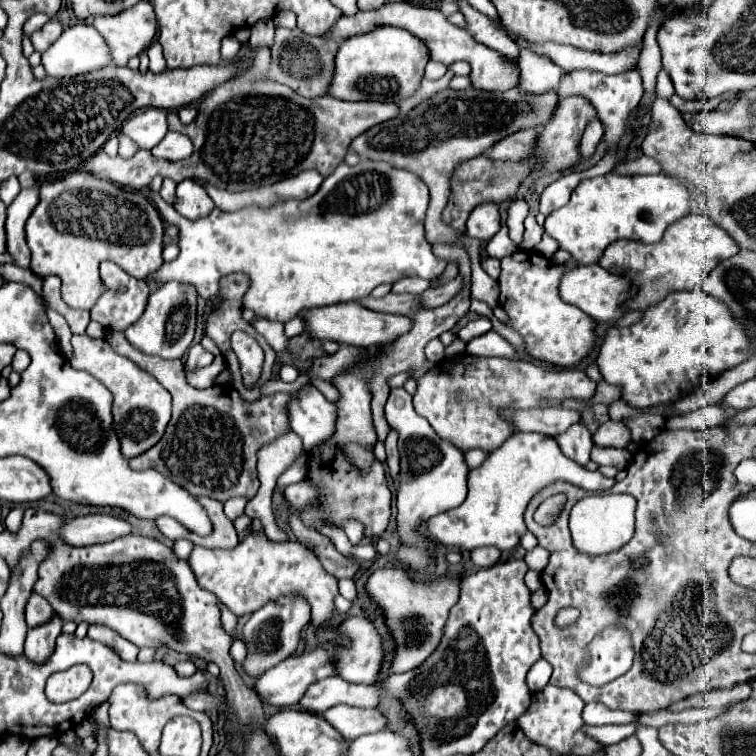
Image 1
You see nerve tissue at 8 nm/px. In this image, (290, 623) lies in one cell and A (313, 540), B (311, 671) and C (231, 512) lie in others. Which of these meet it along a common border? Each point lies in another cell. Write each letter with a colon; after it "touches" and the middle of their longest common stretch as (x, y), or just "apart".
A: apart
B: touches (278, 664)
C: apart

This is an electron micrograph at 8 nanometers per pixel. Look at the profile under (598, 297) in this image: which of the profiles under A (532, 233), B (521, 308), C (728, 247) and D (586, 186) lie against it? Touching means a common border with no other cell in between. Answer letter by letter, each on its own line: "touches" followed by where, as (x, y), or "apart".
A: apart
B: touches (571, 303)
C: touches (614, 273)
D: touches (585, 264)

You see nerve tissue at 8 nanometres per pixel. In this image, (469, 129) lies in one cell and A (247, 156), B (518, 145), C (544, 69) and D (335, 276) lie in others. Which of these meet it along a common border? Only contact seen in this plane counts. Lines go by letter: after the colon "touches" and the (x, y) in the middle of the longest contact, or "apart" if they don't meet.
A: touches (370, 128)
B: touches (506, 136)
C: touches (533, 95)
D: touches (419, 178)

